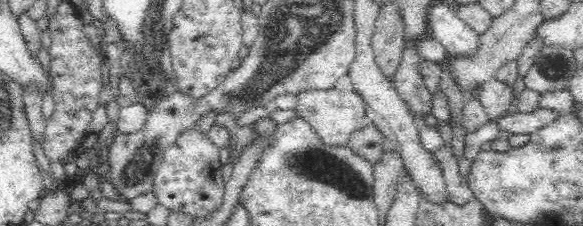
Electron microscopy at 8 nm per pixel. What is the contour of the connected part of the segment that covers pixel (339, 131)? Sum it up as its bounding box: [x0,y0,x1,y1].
[295,90,367,146]

